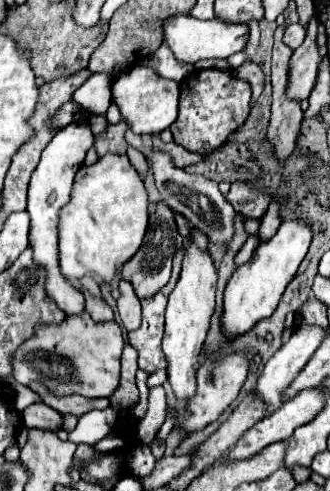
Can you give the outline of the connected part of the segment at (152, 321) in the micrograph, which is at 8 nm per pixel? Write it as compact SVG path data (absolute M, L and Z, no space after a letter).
M182 248L174 254L172 276L170 276L170 282L164 286L164 290L160 290L160 294L156 294L156 298L146 298L142 302L142 316L144 316L142 326L134 332L128 332L130 344L138 350L138 366L148 372L156 372L156 370L168 366L160 342L162 342L162 334L164 334L164 310L166 310L168 296L174 290L176 280L180 276L180 264L184 258L182 254L184 254Z

